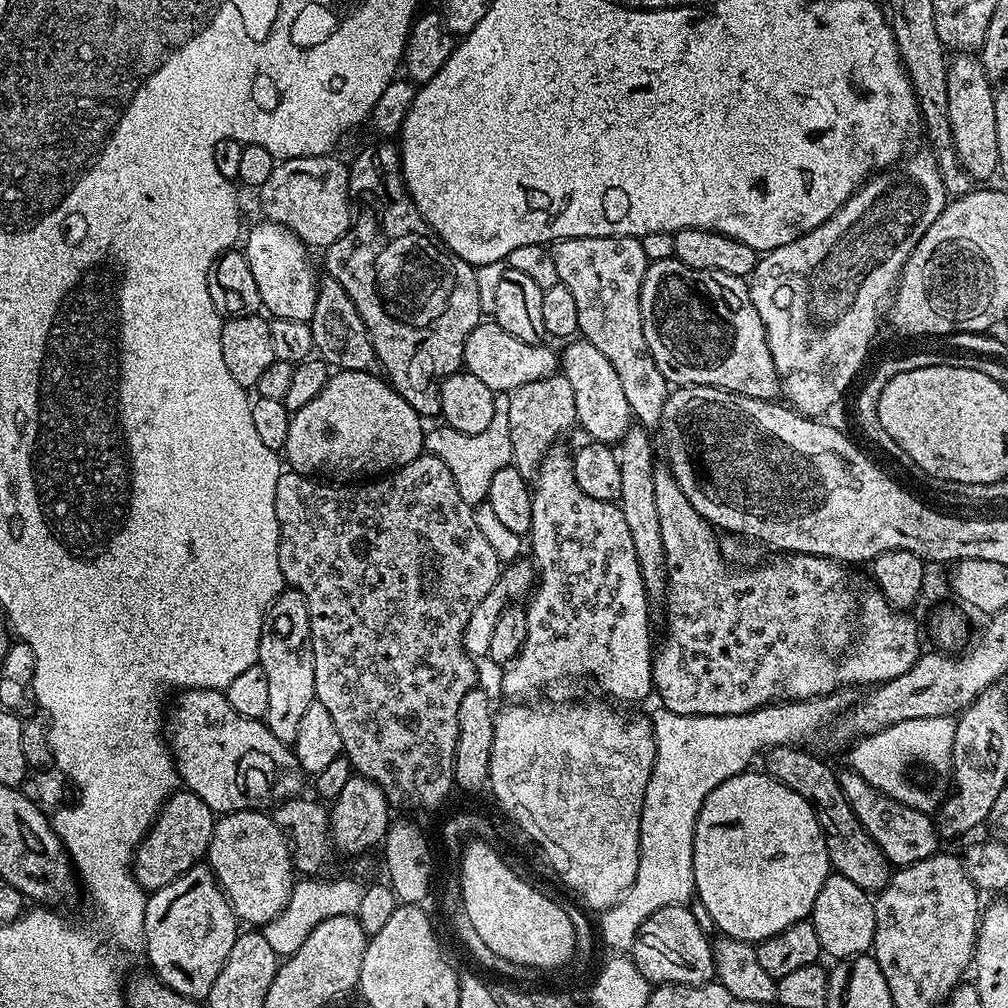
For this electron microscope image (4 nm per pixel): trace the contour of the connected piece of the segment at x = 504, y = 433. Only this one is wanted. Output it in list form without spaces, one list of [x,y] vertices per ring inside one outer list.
[[[500,394],[494,402],[494,419],[490,421],[490,426],[486,426],[486,430],[482,430],[482,434],[462,434],[447,426],[427,429],[424,452],[429,456],[442,458],[442,462],[450,466],[450,474],[454,474],[454,482],[458,486],[458,494],[462,494],[462,502],[473,506],[485,503],[490,490],[490,480],[494,478],[494,474],[511,465],[509,414],[508,396]]]

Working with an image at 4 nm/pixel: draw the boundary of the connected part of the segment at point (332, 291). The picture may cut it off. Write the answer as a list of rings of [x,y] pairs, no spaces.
[[[324,274],[319,277],[310,323],[314,334],[314,349],[325,364],[345,372],[372,372],[377,367],[376,351],[362,322],[362,314],[358,314],[358,306],[350,302],[350,294],[346,294],[346,290],[342,290],[342,286],[332,276]]]

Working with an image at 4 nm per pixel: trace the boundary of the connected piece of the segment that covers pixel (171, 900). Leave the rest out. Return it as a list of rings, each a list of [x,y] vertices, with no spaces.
[[[207,866],[186,870],[186,874],[148,896],[143,951],[148,952],[156,979],[186,998],[200,1002],[208,997],[210,986],[214,986],[214,978],[218,978],[237,935],[236,911]]]

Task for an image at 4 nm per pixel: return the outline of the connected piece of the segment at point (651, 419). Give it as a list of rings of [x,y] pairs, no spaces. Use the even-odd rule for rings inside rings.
[[[579,236],[557,240],[551,245],[551,250],[560,283],[572,291],[574,303],[578,306],[579,335],[588,340],[590,346],[596,347],[609,360],[610,366],[614,366],[626,394],[626,402],[630,402],[633,417],[649,430],[659,429],[670,385],[662,370],[658,370],[642,330],[640,291],[650,263],[646,258],[646,250],[642,250],[642,242],[635,236]]]

